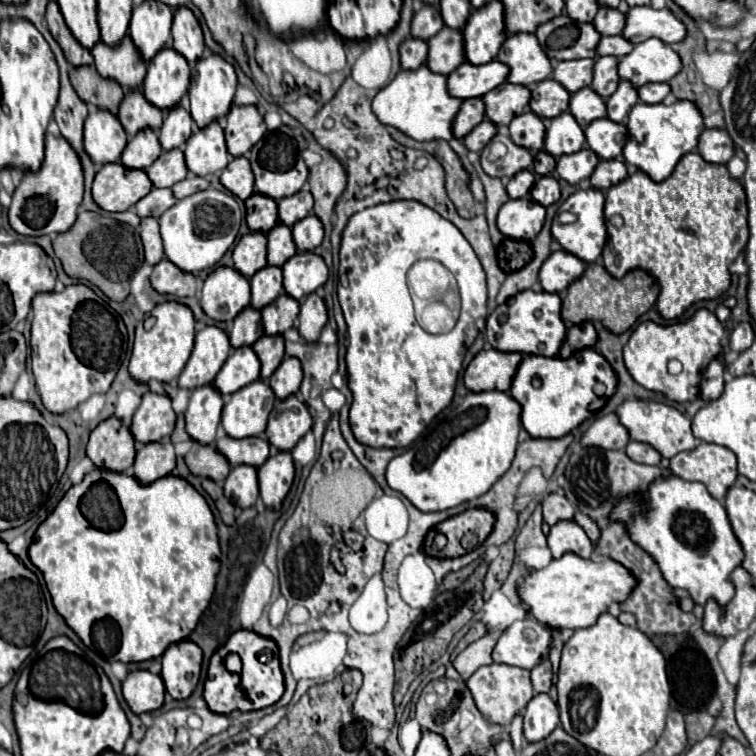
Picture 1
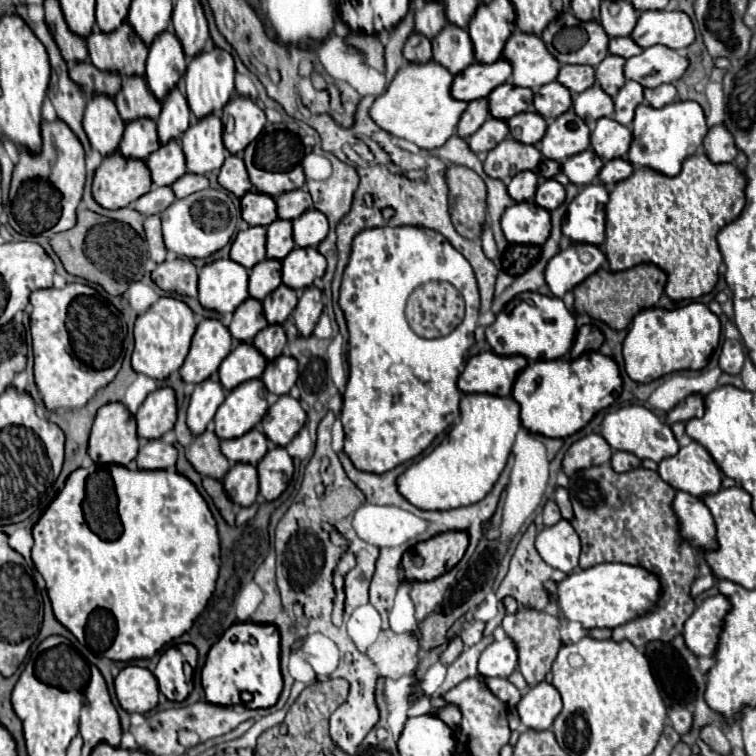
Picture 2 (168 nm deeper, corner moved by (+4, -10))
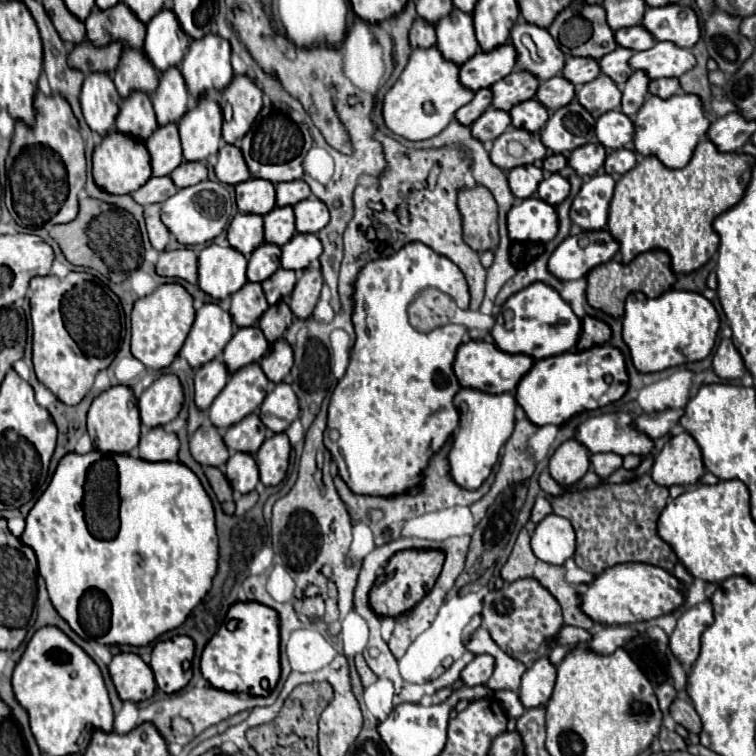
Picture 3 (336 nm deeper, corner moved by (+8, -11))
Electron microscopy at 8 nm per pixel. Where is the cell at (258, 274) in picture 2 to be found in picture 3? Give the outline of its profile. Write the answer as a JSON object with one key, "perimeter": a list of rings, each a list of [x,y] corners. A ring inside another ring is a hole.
{"perimeter":[[[273,243],[259,245],[249,257],[247,279],[249,281],[263,281],[263,279],[267,279],[267,275],[273,275],[277,271],[279,259],[281,259],[281,247],[273,245]]]}

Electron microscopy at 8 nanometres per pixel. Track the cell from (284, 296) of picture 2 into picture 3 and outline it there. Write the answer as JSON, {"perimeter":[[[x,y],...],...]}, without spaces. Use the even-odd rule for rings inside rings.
{"perimeter":[[[279,267],[271,277],[267,277],[261,285],[263,285],[269,305],[275,305],[279,299],[285,299],[293,291],[295,281],[297,281],[295,271],[283,269],[283,267]]]}

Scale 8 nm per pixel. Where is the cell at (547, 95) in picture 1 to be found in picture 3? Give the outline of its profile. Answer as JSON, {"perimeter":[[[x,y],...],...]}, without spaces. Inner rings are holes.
{"perimeter":[[[555,75],[555,79],[543,79],[539,83],[537,101],[541,101],[551,111],[565,107],[573,99],[575,99],[575,85],[561,75]]]}

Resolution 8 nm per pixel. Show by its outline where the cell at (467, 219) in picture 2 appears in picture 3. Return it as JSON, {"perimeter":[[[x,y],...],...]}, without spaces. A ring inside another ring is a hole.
{"perimeter":[[[477,185],[475,189],[463,189],[459,193],[459,211],[463,215],[463,239],[477,251],[495,251],[499,245],[497,231],[497,203],[493,195]]]}

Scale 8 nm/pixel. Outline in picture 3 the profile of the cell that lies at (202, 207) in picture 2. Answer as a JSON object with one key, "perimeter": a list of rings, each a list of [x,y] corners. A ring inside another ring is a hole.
{"perimeter":[[[205,179],[197,185],[179,189],[173,197],[169,197],[161,205],[163,223],[175,235],[175,239],[187,247],[213,241],[225,229],[225,225],[231,221],[233,215],[235,215],[235,207],[229,197],[229,191],[223,187],[223,183],[209,181],[209,179]]]}

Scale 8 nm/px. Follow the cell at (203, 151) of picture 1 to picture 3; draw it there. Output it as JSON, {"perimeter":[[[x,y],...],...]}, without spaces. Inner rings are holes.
{"perimeter":[[[203,93],[195,107],[191,107],[177,123],[183,143],[183,157],[187,161],[205,161],[211,153],[217,153],[221,125],[223,115],[219,103]]]}

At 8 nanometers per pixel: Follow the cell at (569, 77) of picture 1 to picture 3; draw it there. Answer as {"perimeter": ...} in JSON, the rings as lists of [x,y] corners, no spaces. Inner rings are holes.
{"perimeter":[[[567,57],[563,77],[569,79],[573,85],[583,85],[595,79],[601,73],[599,63],[591,57]]]}

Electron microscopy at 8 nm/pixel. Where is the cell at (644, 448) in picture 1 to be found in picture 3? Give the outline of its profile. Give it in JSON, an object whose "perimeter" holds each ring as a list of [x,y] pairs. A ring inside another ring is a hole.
{"perimeter":[[[593,453],[589,457],[589,461],[591,461],[593,471],[603,479],[609,477],[613,471],[617,471],[621,467],[621,463],[623,463],[623,459],[619,455],[615,455],[615,453]]]}

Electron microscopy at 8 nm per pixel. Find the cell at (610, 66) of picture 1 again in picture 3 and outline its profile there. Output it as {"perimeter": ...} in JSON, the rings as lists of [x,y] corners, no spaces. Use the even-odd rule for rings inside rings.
{"perimeter":[[[617,47],[615,51],[607,53],[605,57],[599,59],[599,65],[601,65],[601,71],[605,75],[609,75],[611,79],[615,79],[615,83],[619,87],[623,87],[623,83],[629,79],[629,59],[631,59],[633,51],[631,49],[625,49],[625,47]]]}

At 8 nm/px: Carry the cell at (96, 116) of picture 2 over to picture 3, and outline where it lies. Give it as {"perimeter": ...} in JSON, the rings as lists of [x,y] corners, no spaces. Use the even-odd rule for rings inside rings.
{"perimeter":[[[89,73],[85,77],[81,109],[89,127],[99,135],[105,135],[113,129],[121,101],[123,99],[119,97],[109,73]]]}

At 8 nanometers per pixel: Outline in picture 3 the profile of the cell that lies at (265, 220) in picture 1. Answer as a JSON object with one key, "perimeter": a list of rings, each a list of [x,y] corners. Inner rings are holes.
{"perimeter":[[[247,179],[235,185],[237,207],[243,213],[265,215],[275,207],[275,185],[267,179]]]}

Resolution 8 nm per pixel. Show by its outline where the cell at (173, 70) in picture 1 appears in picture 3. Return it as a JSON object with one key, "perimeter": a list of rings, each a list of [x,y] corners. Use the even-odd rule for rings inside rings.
{"perimeter":[[[161,9],[147,23],[147,37],[143,43],[143,51],[157,67],[157,71],[165,71],[167,67],[179,65],[189,45],[189,37],[181,29],[177,15],[173,9]]]}

